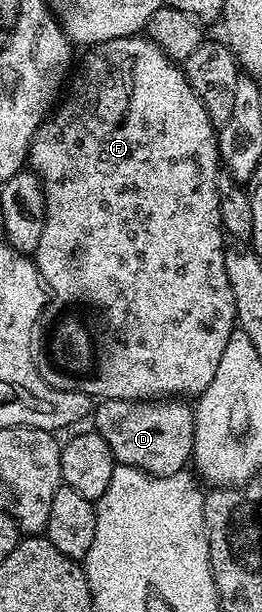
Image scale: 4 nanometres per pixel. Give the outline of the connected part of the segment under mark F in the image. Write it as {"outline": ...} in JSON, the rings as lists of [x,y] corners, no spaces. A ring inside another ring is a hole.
{"outline":[[[148,35],[111,38],[102,44],[86,47],[84,52],[85,57],[76,61],[75,71],[68,81],[65,101],[63,96],[51,114],[42,120],[29,147],[28,167],[43,181],[45,189],[45,221],[35,253],[35,263],[41,271],[46,289],[52,295],[54,292],[63,303],[98,304],[97,312],[105,323],[105,357],[102,360],[100,357],[95,368],[97,373],[83,384],[83,390],[90,398],[98,401],[196,398],[203,390],[207,390],[207,386],[211,386],[211,378],[215,378],[215,370],[219,370],[219,358],[223,358],[223,346],[227,346],[237,324],[235,298],[225,265],[227,237],[219,214],[219,157],[215,125],[209,120],[203,102],[199,102],[199,94],[191,90],[184,67],[172,60]]]}

